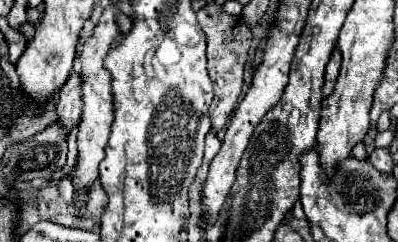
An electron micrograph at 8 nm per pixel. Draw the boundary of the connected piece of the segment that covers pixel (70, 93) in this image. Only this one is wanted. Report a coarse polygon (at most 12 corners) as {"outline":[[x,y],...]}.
{"outline":[[73,73],[59,93],[57,115],[67,129],[83,113],[83,77]]}

